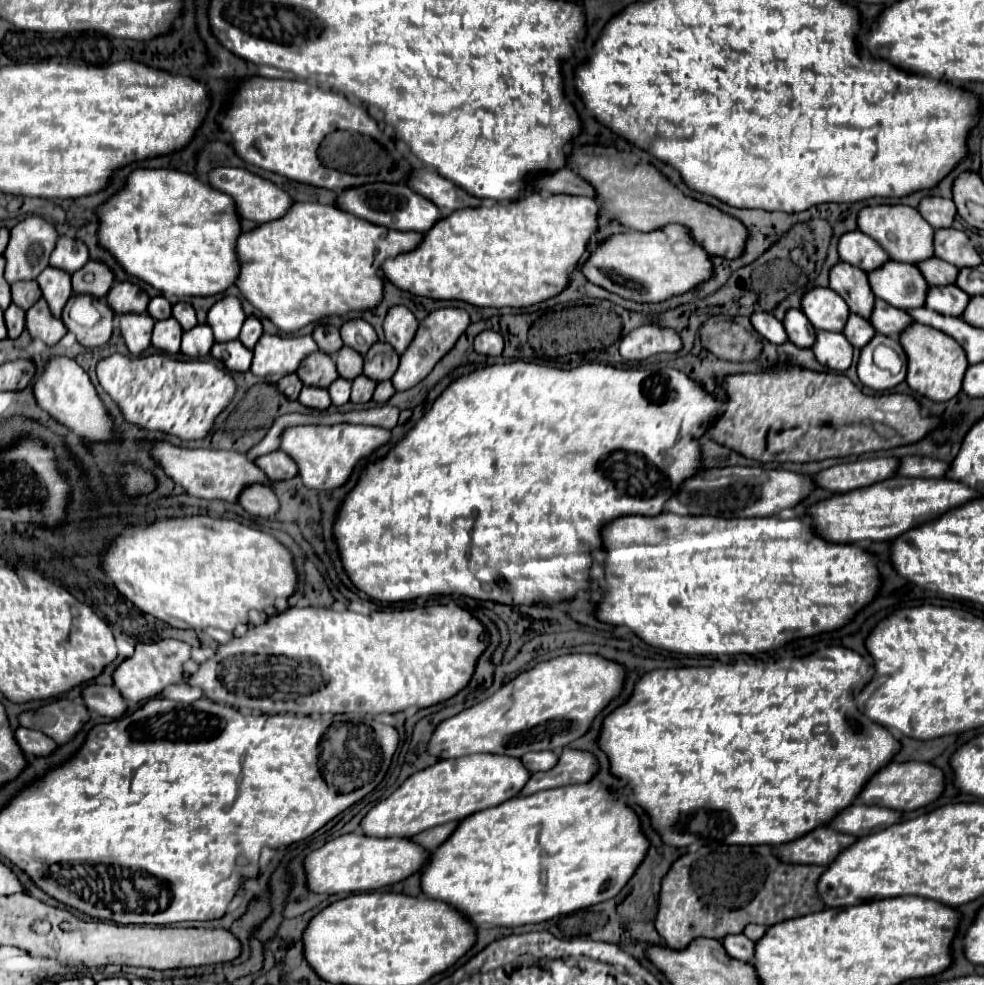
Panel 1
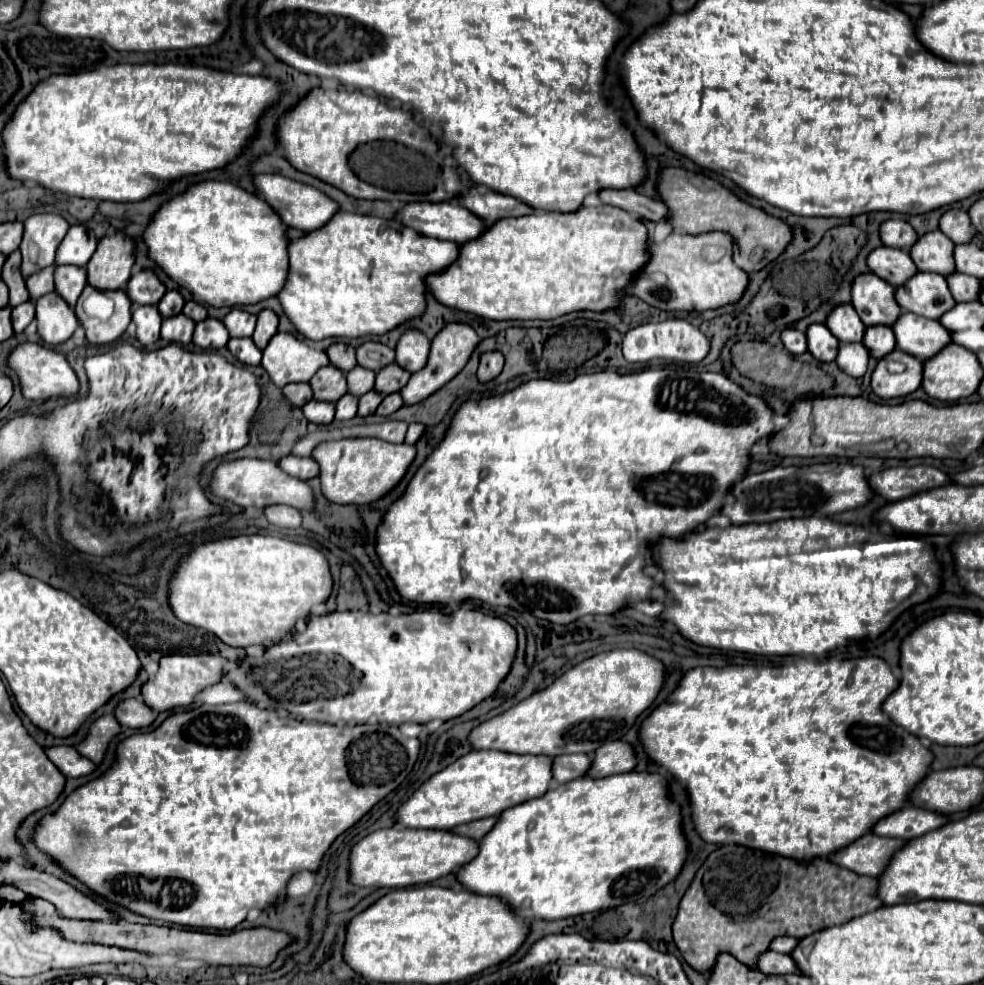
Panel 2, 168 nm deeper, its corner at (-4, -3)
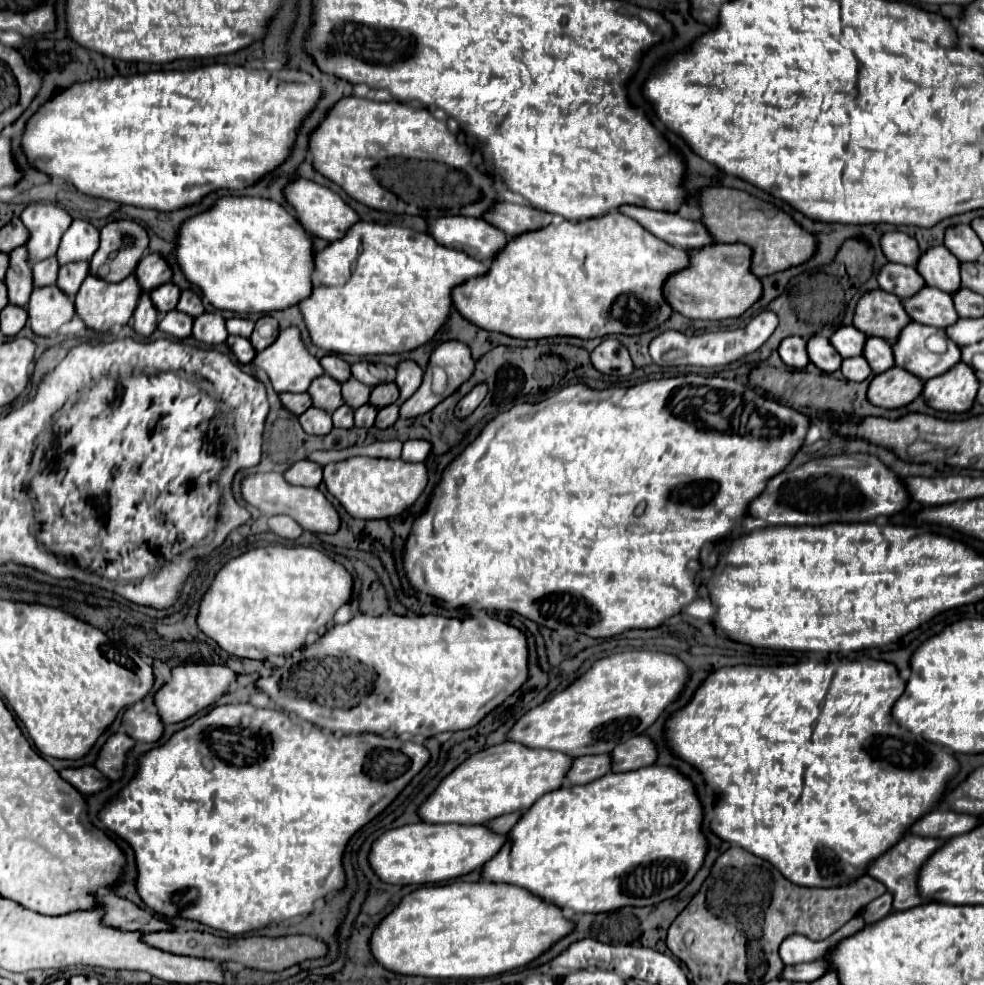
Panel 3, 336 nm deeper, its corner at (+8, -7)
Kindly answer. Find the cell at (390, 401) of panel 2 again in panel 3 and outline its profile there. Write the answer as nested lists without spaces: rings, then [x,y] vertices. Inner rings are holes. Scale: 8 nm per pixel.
[[[393,403],[393,405],[385,407],[385,409],[379,409],[375,427],[379,427],[379,429],[387,429],[387,427],[395,425],[397,419],[399,419],[399,403]]]

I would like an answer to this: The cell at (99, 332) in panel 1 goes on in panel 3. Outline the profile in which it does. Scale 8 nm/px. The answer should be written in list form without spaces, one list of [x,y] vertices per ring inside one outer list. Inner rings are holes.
[[[89,275],[83,281],[81,291],[75,297],[75,309],[77,309],[77,315],[85,321],[87,327],[91,327],[95,331],[107,331],[115,323],[125,325],[131,319],[139,297],[141,297],[141,287],[137,285],[137,277],[133,277],[133,275],[129,275],[125,281],[119,281],[119,283],[101,281],[99,277]]]

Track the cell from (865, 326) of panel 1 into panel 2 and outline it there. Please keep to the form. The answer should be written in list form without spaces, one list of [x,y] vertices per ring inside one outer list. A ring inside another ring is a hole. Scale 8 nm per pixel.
[[[881,325],[867,327],[865,329],[865,337],[863,337],[863,345],[865,345],[865,349],[869,349],[869,353],[875,359],[885,357],[895,347],[893,329],[891,327],[881,327]]]

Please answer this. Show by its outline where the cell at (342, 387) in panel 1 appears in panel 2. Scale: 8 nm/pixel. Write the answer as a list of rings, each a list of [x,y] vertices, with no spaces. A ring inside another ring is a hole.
[[[345,393],[345,397],[341,397],[337,403],[337,413],[335,413],[335,419],[343,421],[343,419],[351,419],[357,415],[357,397],[353,397],[351,393]]]

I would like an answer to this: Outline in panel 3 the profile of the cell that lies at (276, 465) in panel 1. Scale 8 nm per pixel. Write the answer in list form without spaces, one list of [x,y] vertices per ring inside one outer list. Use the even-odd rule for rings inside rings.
[[[297,461],[287,473],[285,479],[293,485],[303,485],[303,487],[319,487],[323,481],[323,465],[313,463],[313,461]]]

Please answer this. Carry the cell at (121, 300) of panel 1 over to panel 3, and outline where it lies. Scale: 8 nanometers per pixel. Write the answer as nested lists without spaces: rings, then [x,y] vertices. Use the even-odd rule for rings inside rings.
[[[159,253],[143,255],[135,273],[137,273],[137,279],[139,279],[143,291],[151,291],[151,289],[171,281],[171,277],[173,277],[173,269]]]

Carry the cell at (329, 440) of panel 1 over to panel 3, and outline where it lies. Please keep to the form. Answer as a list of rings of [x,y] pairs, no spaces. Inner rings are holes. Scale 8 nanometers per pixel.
[[[351,457],[325,465],[323,477],[329,493],[357,519],[387,519],[407,511],[427,487],[425,463],[405,463],[403,459],[371,459]]]

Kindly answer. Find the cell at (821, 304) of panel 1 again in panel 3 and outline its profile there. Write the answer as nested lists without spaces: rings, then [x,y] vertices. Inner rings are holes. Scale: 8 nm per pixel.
[[[841,327],[831,335],[831,345],[839,351],[843,359],[861,355],[865,341],[867,341],[867,335],[855,327]]]

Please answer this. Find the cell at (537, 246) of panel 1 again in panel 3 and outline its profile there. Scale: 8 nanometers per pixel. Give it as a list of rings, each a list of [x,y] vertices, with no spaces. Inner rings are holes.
[[[611,211],[603,217],[579,223],[551,223],[545,229],[511,239],[509,245],[491,263],[487,275],[471,279],[453,289],[453,305],[477,327],[515,339],[595,339],[605,335],[641,335],[657,329],[673,315],[673,309],[669,309],[669,303],[661,293],[661,285],[665,285],[665,277],[669,277],[669,273],[685,269],[687,263],[687,251],[657,239],[653,233],[643,229],[635,219],[623,215],[621,211]]]

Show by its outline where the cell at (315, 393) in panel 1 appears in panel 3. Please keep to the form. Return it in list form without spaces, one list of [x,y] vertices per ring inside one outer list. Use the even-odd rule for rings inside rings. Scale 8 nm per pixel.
[[[311,407],[303,415],[299,415],[299,421],[301,421],[305,433],[309,433],[309,435],[327,435],[333,429],[331,413],[321,411],[317,407]]]

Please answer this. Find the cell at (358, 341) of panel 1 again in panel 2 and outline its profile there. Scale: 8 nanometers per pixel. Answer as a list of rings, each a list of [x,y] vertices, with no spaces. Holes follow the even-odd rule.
[[[365,341],[357,347],[357,363],[365,369],[379,371],[395,361],[395,351],[379,341]]]

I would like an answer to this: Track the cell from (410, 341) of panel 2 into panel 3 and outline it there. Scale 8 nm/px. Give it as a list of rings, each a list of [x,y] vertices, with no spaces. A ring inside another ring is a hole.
[[[403,361],[397,367],[397,379],[395,379],[401,391],[401,401],[407,401],[419,389],[421,381],[423,381],[423,371],[419,369],[419,365],[413,361]]]

